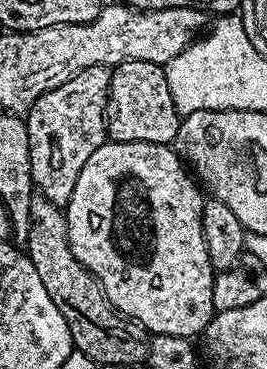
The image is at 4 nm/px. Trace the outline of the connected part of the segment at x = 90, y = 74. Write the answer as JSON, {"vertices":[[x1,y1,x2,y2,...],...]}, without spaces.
{"vertices":[[92,65,76,77,64,81,64,85,56,85,48,93,41,95,30,110,25,112,24,122,28,133,28,149,30,150,30,182,37,194,43,195,57,207,65,208,72,197,72,189,76,189,76,181,80,177,80,169,107,142,106,134,106,98,110,92,111,68,104,65]]}

